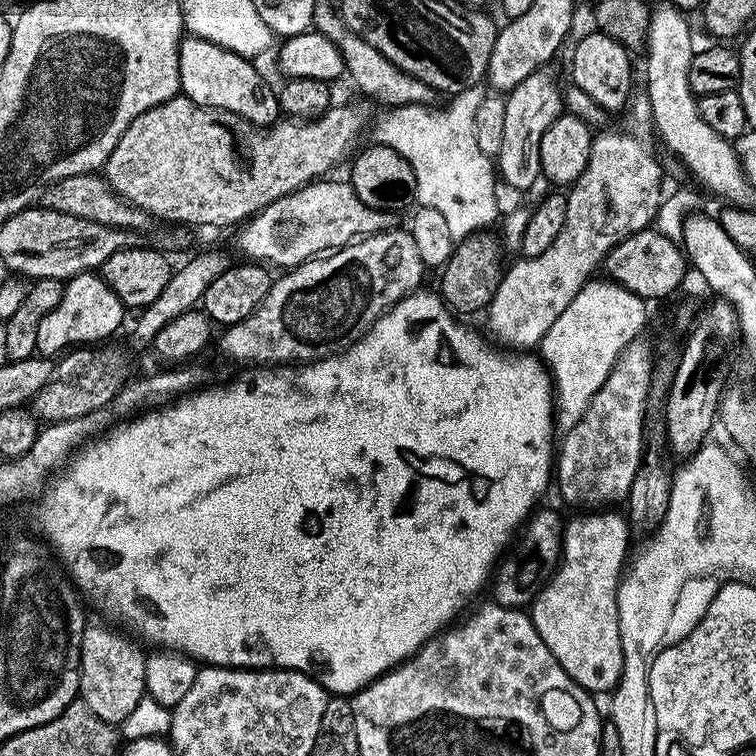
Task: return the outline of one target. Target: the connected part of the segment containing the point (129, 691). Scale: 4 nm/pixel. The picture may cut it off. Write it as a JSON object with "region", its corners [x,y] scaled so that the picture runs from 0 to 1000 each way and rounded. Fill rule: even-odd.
{"region":[[[112,829],[106,856],[106,919],[104,925],[135,955],[156,960],[183,934],[190,919],[190,876],[188,865],[164,841],[147,836],[143,831]]]}

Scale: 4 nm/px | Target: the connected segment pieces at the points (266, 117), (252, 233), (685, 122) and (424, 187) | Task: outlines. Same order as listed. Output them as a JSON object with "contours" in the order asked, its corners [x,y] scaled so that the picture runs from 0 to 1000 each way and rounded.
{"contours":[[[[243,50],[238,54],[238,122],[269,143],[292,143],[308,148],[340,167],[366,163],[370,128],[364,115],[349,107],[349,101],[327,74],[316,74],[271,53]]],[[[425,235],[410,242],[403,249],[396,249],[392,254],[385,254],[382,259],[364,265],[360,270],[353,270],[345,280],[327,292],[323,308],[319,310],[317,328],[328,341],[349,341],[344,339],[360,339],[365,349],[372,349],[372,356],[380,357],[392,353],[393,349],[425,336],[438,335],[443,329],[467,323],[480,313],[500,311],[503,307],[512,307],[520,300],[521,286],[516,280],[503,280],[499,275],[484,272],[474,257],[468,257],[464,242],[448,243],[440,235]]],[[[878,3],[873,12],[864,15],[858,24],[854,49],[854,78],[857,77],[857,112],[854,120],[862,142],[861,163],[868,163],[868,175],[880,193],[915,226],[915,233],[926,243],[933,243],[942,254],[959,259],[963,267],[984,265],[992,245],[979,220],[979,208],[964,187],[939,172],[926,153],[923,128],[913,116],[909,98],[918,73],[915,42],[903,15]]],[[[631,114],[602,123],[594,131],[598,134],[582,146],[577,140],[565,138],[522,142],[513,148],[515,153],[508,153],[499,161],[491,181],[496,189],[509,190],[526,198],[526,204],[532,204],[532,209],[542,214],[550,237],[550,265],[560,274],[579,278],[579,283],[590,288],[590,299],[595,299],[595,310],[603,320],[644,303],[648,299],[644,296],[659,291],[653,259],[659,233],[653,226],[653,212],[652,208],[638,204],[638,198],[632,198],[632,187],[627,183],[627,151],[632,151],[632,140],[640,132],[642,126],[642,118]]]]}

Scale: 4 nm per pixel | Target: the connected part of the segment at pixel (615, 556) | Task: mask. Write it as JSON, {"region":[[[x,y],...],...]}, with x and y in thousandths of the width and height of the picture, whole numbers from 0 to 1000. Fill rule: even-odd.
{"region":[[[799,675],[795,683],[778,683],[750,694],[743,709],[746,747],[720,778],[709,806],[702,806],[717,849],[749,886],[755,899],[780,918],[808,917],[825,889],[824,857],[819,844],[819,807],[815,800],[820,755],[831,730],[833,693],[829,687]]]}

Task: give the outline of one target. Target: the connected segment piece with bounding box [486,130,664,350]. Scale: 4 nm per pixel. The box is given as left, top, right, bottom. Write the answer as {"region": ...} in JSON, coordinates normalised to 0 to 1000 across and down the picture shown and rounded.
{"region":[[[806,172],[795,173],[791,179],[784,181],[783,193],[780,198],[780,209],[776,212],[776,220],[770,230],[761,239],[753,254],[750,255],[750,275],[749,275],[749,294],[745,296],[743,304],[738,310],[738,315],[728,323],[714,337],[687,340],[688,344],[683,345],[671,358],[665,358],[663,368],[657,372],[652,389],[643,407],[643,417],[646,415],[646,431],[653,442],[672,442],[672,450],[681,462],[685,463],[704,463],[710,459],[713,448],[718,447],[731,431],[734,423],[743,417],[749,406],[759,397],[759,392],[769,386],[770,380],[779,373],[779,370],[790,361],[787,360],[795,353],[798,344],[803,339],[807,329],[812,324],[827,317],[828,313],[836,312],[839,308],[848,307],[852,302],[858,300],[870,286],[876,275],[876,266],[878,255],[873,251],[873,235],[876,225],[865,209],[864,204],[841,183],[823,177],[820,175],[804,175]]]}

